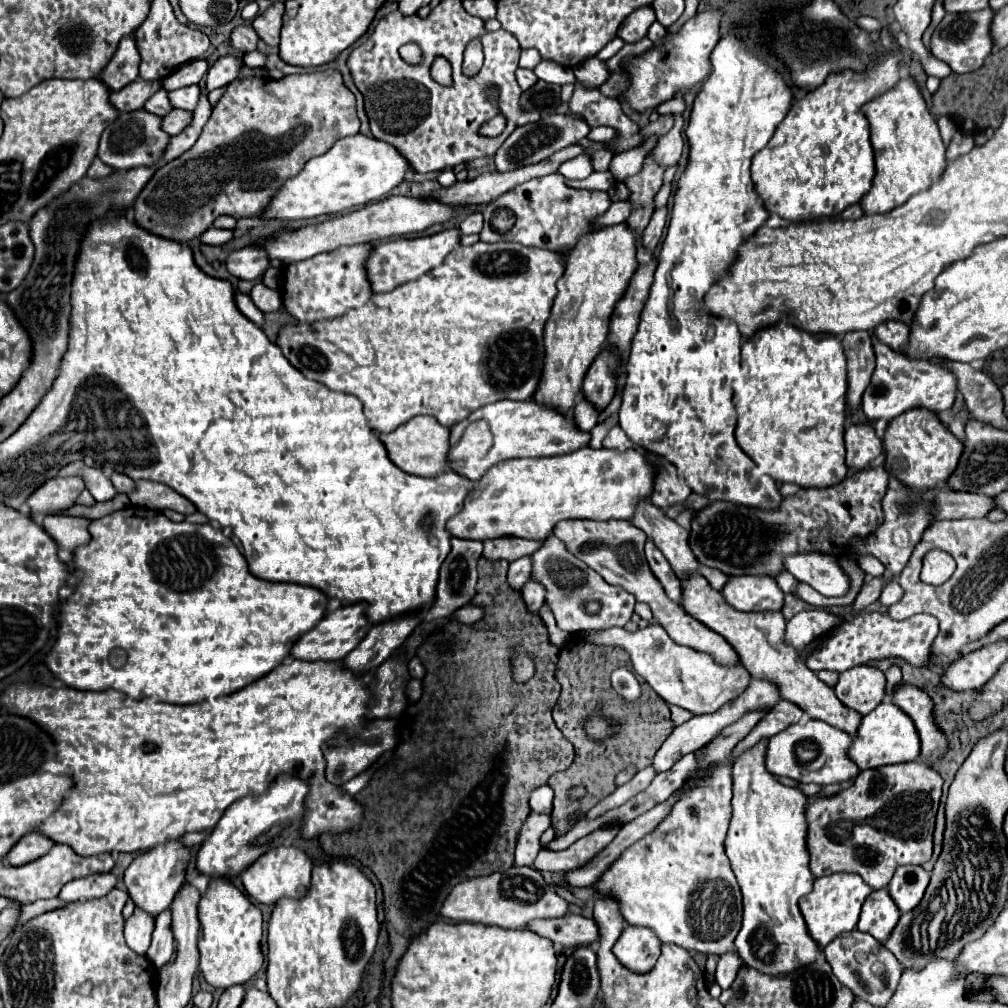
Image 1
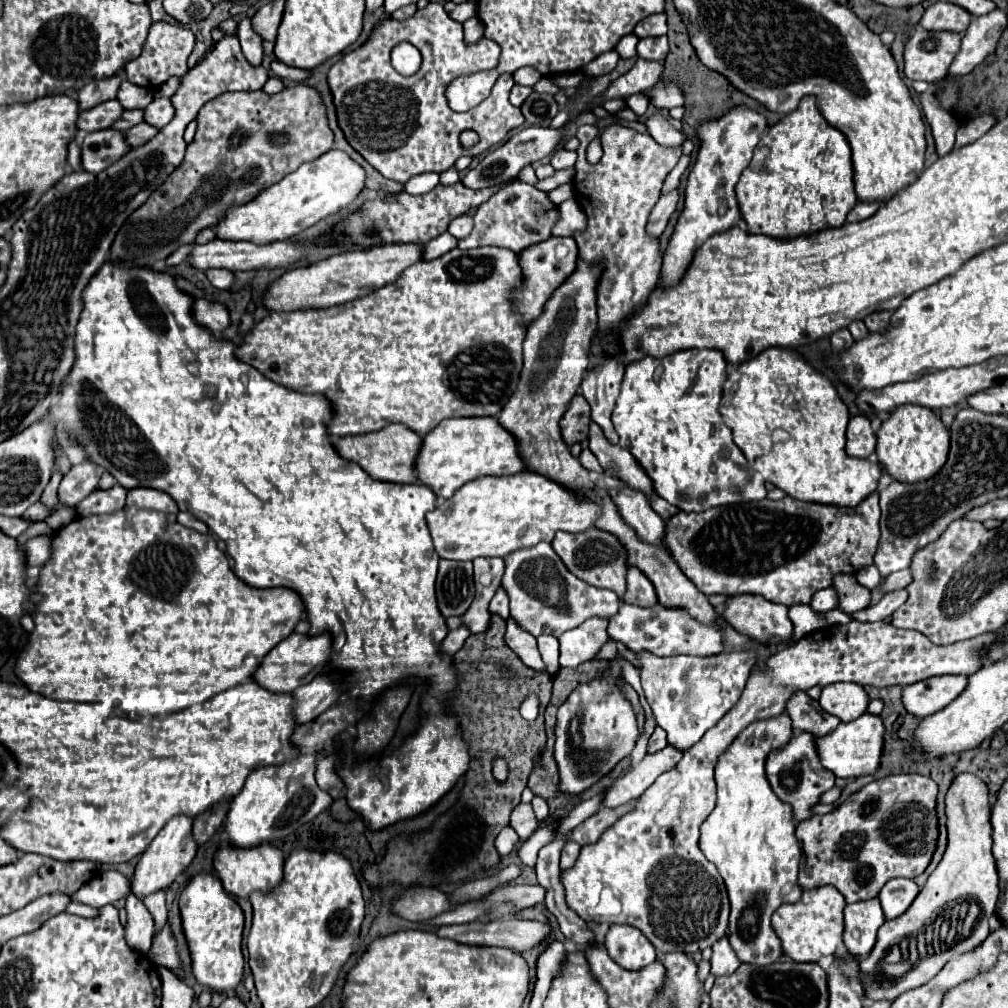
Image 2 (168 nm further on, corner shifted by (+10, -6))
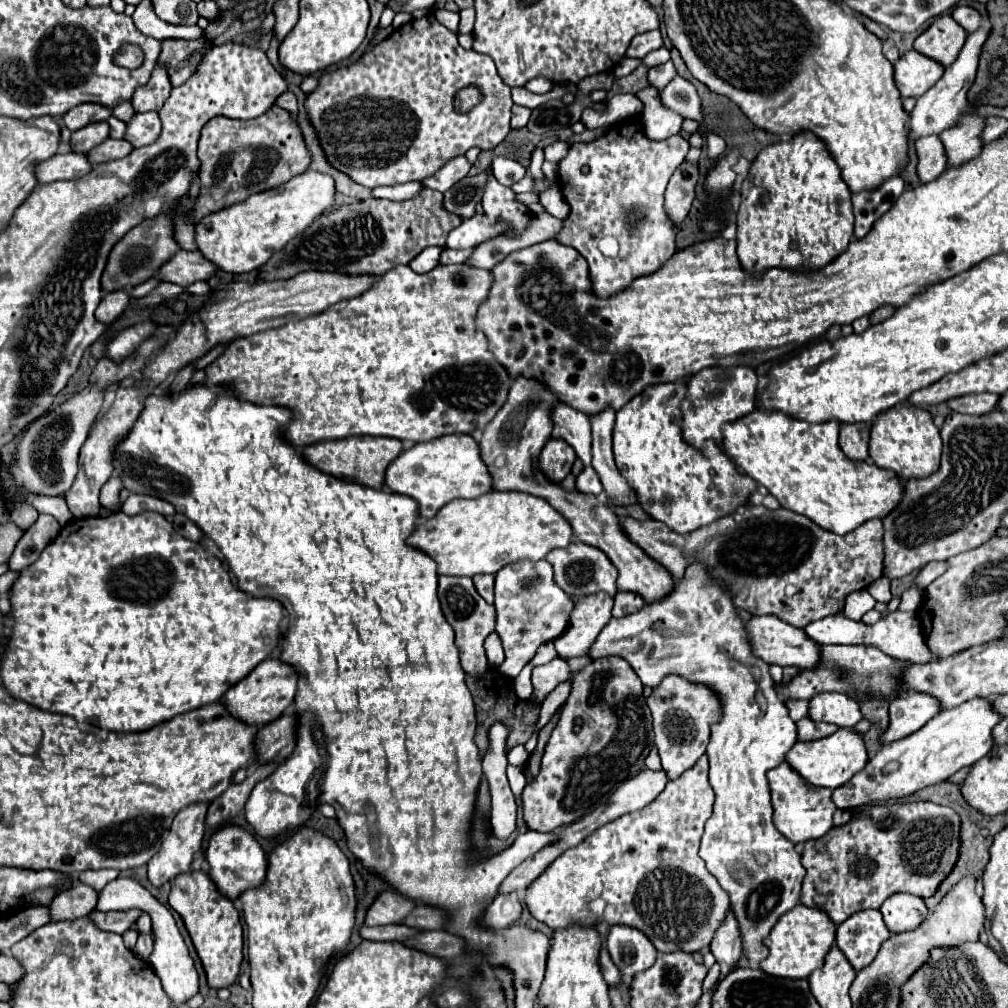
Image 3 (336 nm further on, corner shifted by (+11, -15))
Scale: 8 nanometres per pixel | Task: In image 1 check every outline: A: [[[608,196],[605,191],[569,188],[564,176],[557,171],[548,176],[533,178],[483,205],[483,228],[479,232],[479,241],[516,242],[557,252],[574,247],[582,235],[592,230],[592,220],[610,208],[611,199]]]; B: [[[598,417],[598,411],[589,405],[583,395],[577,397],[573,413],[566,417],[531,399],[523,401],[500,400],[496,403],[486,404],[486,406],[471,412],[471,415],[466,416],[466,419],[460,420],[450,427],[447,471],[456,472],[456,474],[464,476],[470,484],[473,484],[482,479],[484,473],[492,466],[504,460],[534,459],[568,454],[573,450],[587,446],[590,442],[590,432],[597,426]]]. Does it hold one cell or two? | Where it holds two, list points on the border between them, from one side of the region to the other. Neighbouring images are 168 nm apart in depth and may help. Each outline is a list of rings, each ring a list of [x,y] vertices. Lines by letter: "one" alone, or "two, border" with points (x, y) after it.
A: one
B: two, border (572, 414), (575, 425), (584, 432), (589, 433)

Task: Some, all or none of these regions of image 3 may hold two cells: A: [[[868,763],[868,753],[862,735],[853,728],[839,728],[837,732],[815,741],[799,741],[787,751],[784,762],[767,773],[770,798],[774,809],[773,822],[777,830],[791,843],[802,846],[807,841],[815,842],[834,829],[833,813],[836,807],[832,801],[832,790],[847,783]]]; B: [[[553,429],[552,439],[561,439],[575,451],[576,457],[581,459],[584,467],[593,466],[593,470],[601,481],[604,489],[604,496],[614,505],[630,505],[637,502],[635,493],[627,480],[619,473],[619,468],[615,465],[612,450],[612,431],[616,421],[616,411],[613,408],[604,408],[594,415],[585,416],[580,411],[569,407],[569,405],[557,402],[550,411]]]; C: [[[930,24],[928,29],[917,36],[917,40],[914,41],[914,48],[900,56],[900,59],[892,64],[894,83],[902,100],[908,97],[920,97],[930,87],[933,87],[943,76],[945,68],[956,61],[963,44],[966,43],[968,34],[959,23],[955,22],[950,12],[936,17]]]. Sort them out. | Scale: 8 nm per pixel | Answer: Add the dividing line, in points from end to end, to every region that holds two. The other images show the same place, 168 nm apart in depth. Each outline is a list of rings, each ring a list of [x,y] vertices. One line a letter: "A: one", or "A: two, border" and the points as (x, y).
A: two, border (784, 762), (811, 784), (832, 789)
B: two, border (588, 416), (591, 434), (592, 465)
C: two, border (914, 49), (936, 60), (944, 68)

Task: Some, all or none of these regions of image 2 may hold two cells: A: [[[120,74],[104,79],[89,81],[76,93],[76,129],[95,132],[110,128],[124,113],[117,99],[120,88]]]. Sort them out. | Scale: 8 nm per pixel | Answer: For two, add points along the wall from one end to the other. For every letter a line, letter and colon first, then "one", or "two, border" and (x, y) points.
A: two, border (116, 99), (107, 99), (87, 109), (78, 110)

